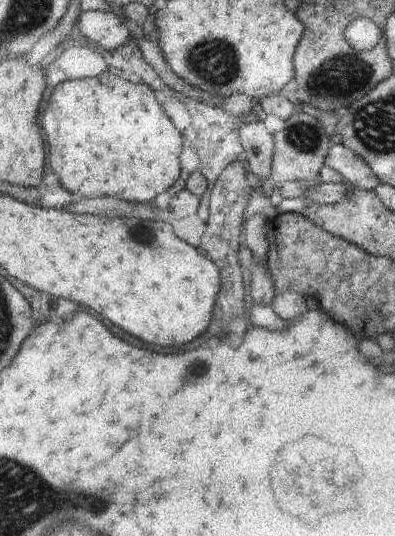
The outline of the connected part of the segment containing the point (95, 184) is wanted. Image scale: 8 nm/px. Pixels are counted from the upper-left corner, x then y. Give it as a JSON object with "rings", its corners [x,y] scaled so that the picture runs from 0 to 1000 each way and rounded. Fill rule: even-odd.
{"rings":[[[266,134],[261,140],[233,146],[210,146],[197,149],[170,149],[157,157],[144,159],[129,177],[119,200],[114,200],[106,215],[106,233],[114,241],[116,256],[124,259],[124,300],[137,321],[147,326],[157,347],[175,356],[187,368],[301,368],[311,375],[332,379],[382,379],[397,366],[405,366],[418,356],[428,356],[458,330],[461,304],[458,287],[463,285],[463,272],[468,252],[466,246],[453,244],[433,218],[423,215],[418,200],[397,188],[392,170],[382,168],[370,157],[352,157],[347,149],[329,146],[311,147],[299,140],[278,134]]]}

